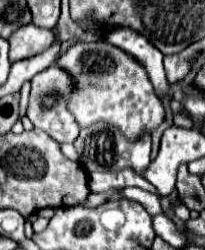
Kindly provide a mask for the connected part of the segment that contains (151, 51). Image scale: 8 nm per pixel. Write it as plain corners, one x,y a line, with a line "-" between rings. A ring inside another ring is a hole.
116,26
116,28
110,28
106,32
106,40
110,44
116,44
118,48
126,50
128,54
132,54
134,58
138,58
138,62
142,62
150,74
150,80
156,88
156,92
160,94
168,94
170,90
170,82
166,78
166,72
164,72
164,66
162,66
162,58
164,54
150,42
146,40
142,34
138,34
136,30
132,28
126,28
126,26

